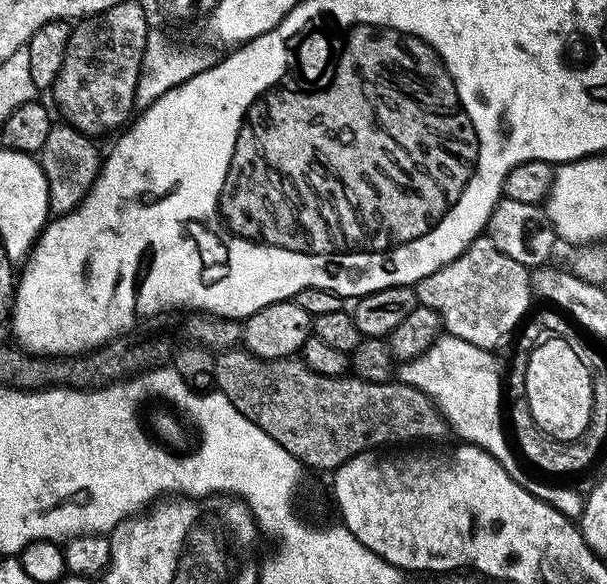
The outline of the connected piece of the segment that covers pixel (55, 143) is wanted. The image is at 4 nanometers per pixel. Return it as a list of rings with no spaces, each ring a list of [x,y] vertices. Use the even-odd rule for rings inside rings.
[[[69,123],[51,124],[48,139],[44,139],[44,147],[40,154],[42,170],[48,179],[48,195],[50,196],[51,214],[71,213],[88,194],[98,173],[102,169],[103,154],[98,154],[94,146],[93,136],[81,133]]]

